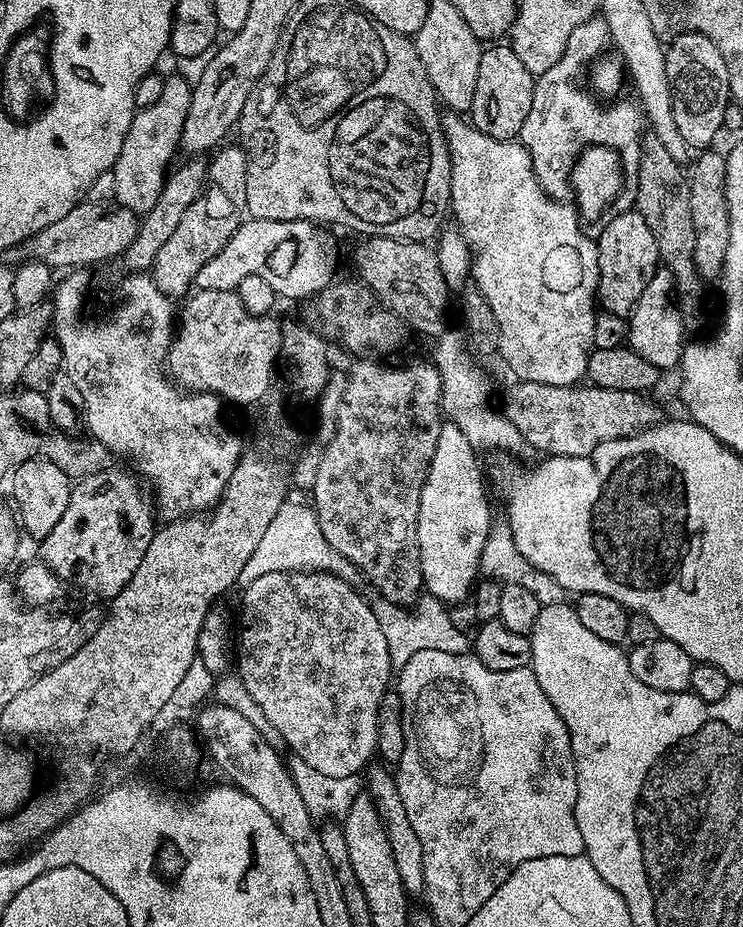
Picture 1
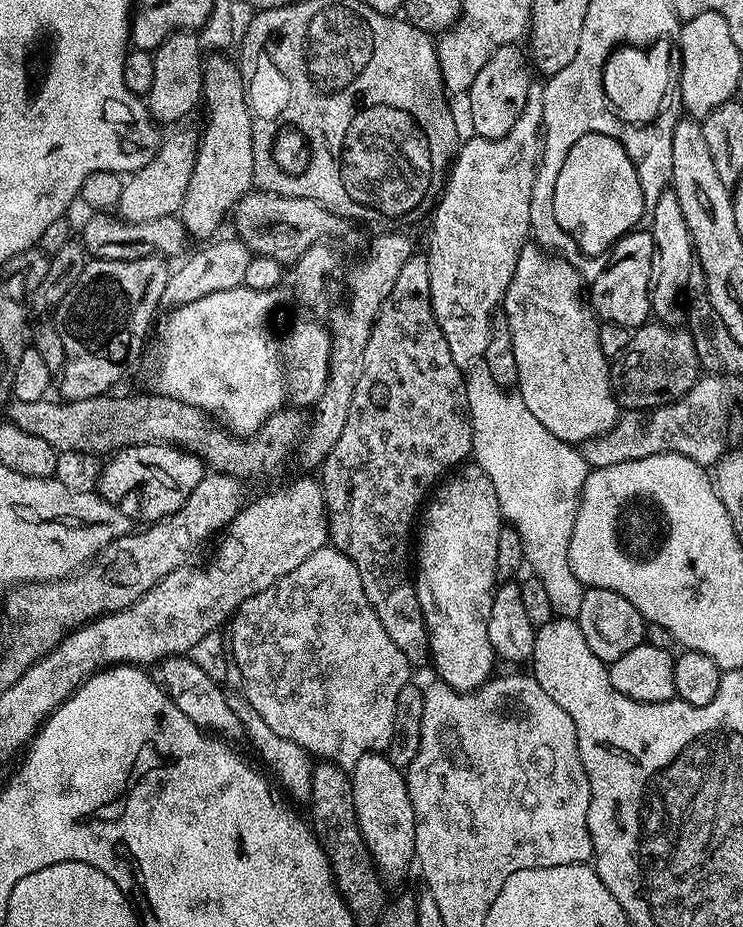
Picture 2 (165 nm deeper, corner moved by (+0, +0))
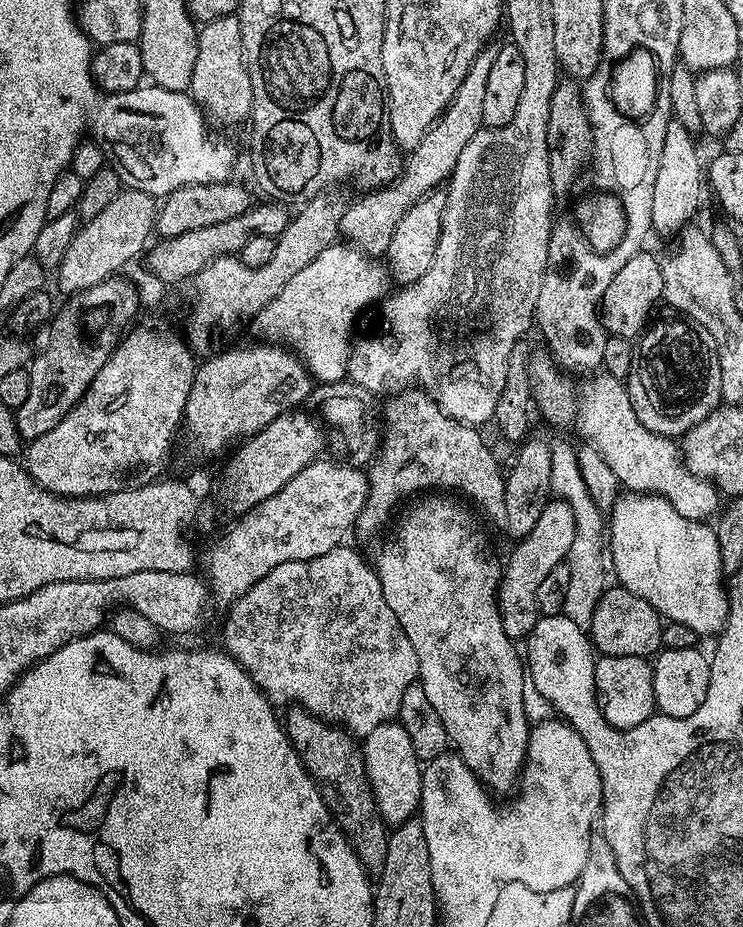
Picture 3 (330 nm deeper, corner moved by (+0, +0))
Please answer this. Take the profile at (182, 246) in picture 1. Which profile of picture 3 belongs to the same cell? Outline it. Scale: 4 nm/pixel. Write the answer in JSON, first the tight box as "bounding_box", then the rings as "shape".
{"bounding_box":[190,15,252,125],"shape":[[[239,15],[209,20],[199,29],[199,34],[198,58],[194,61],[190,89],[192,99],[200,105],[205,117],[213,125],[240,124],[243,120],[245,123],[252,115],[252,83],[248,61],[244,58]]]}

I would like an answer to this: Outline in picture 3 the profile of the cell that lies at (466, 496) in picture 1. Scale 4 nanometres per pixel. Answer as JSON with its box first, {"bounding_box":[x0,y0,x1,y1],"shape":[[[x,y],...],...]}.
{"bounding_box":[374,494,530,793],"shape":[[[428,494],[415,501],[417,504],[405,514],[404,521],[396,529],[394,529],[395,527],[391,529],[391,532],[393,531],[392,537],[381,546],[380,557],[374,560],[376,577],[380,579],[382,598],[386,598],[386,606],[390,606],[390,610],[394,610],[394,618],[398,618],[398,626],[402,626],[406,638],[410,638],[410,646],[414,646],[414,654],[418,658],[418,666],[420,667],[418,682],[426,690],[426,698],[430,698],[434,710],[438,710],[438,718],[442,718],[442,726],[446,726],[446,734],[455,755],[460,756],[462,762],[466,762],[466,766],[470,766],[472,773],[480,779],[480,783],[485,788],[493,793],[508,791],[511,793],[517,787],[520,773],[524,767],[530,731],[529,721],[525,719],[523,712],[523,680],[526,677],[526,664],[521,653],[520,656],[516,653],[517,645],[506,634],[506,630],[502,630],[502,618],[496,601],[496,589],[500,586],[502,571],[501,561],[499,559],[496,561],[492,557],[492,552],[488,549],[488,540],[484,537],[479,522],[458,501],[451,500],[451,498],[456,499],[448,494]]]}

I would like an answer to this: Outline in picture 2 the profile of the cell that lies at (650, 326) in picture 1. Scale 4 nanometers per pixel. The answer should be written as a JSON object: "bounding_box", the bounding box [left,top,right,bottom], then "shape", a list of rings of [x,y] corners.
{"bounding_box":[648,190,697,326],"shape":[[[671,190],[661,191],[660,196],[657,198],[655,204],[651,205],[650,208],[650,220],[652,216],[652,225],[650,225],[650,231],[652,234],[652,241],[654,242],[654,246],[656,247],[656,257],[654,258],[654,262],[652,263],[652,281],[650,282],[650,286],[648,287],[648,293],[650,294],[650,302],[652,303],[652,316],[655,317],[657,321],[661,324],[666,324],[669,326],[680,326],[685,323],[686,320],[686,308],[680,305],[680,295],[684,292],[684,287],[688,284],[688,279],[691,278],[692,272],[694,276],[694,269],[697,267],[696,263],[696,250],[692,247],[692,235],[690,234],[690,230],[686,226],[686,218],[682,218],[682,202],[678,202],[678,198]]]}

